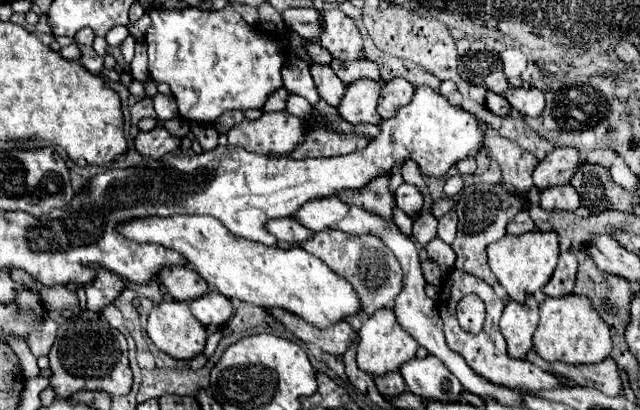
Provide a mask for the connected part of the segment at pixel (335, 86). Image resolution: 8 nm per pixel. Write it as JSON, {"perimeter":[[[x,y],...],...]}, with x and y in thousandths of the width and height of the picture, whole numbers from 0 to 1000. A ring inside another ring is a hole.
{"perimeter":[[[489,156],[486,185],[492,195],[492,215],[495,215],[502,244],[508,244],[514,259],[527,259],[530,244],[536,244],[536,224],[542,210],[523,185],[523,176],[517,176],[517,161]]]}

